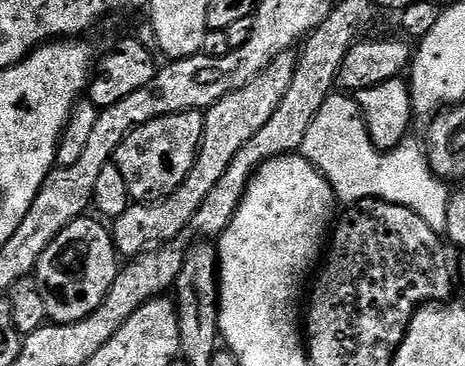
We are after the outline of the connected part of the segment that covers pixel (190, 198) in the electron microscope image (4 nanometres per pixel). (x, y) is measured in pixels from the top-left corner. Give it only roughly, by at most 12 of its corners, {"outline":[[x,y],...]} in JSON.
{"outline":[[297,54],[203,110],[200,151],[169,197],[111,222],[121,258],[175,241],[282,101]]}

